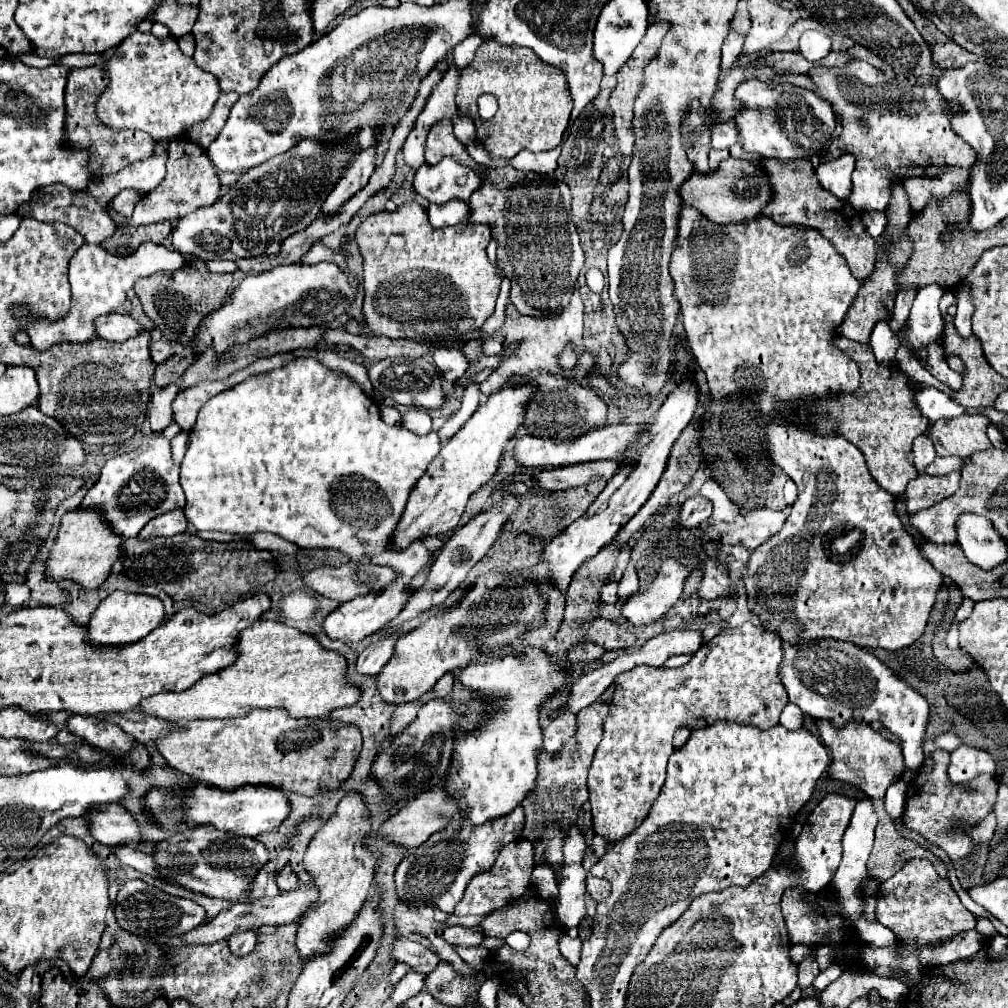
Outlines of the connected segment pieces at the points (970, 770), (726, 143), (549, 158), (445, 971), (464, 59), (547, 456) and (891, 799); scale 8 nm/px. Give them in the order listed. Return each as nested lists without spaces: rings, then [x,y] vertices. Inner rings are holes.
[[[961,745],[959,749],[951,751],[949,755],[951,755],[951,761],[947,767],[947,775],[955,785],[963,785],[983,773],[995,775],[995,761],[983,749]]]
[[[719,125],[715,129],[715,135],[713,135],[713,149],[725,149],[725,147],[731,147],[739,141],[739,133],[737,133],[737,125]]]
[[[559,147],[553,151],[547,151],[545,155],[523,151],[517,153],[511,159],[505,159],[507,165],[519,169],[519,171],[533,171],[533,173],[553,173],[557,169],[557,159],[559,159]]]
[[[439,961],[439,965],[427,973],[425,987],[439,1003],[453,1007],[463,1007],[463,997],[469,997],[480,989],[476,979],[461,979],[445,961]]]
[[[471,35],[471,37],[467,37],[465,41],[461,41],[461,43],[453,49],[453,55],[455,55],[453,61],[455,61],[455,67],[457,67],[459,73],[473,61],[473,55],[475,55],[475,51],[477,51],[479,45],[481,45],[481,43],[479,43],[479,37]]]
[[[611,425],[603,429],[595,429],[591,433],[585,433],[579,437],[579,441],[567,441],[567,445],[559,445],[557,441],[547,441],[547,439],[535,439],[531,435],[513,435],[513,459],[525,467],[525,469],[545,469],[545,467],[565,467],[573,463],[583,463],[583,461],[599,461],[599,459],[619,459],[619,453],[635,441],[643,433],[641,427],[637,425]]]
[[[899,779],[899,783],[893,783],[887,789],[887,795],[883,801],[885,801],[885,811],[891,815],[891,819],[901,817],[901,811],[905,805],[905,793],[907,793],[907,783],[903,779]]]

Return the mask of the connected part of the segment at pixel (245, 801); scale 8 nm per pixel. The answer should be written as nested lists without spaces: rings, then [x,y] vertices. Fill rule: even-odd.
[[[195,785],[189,799],[153,789],[141,799],[141,807],[149,813],[151,821],[161,825],[163,829],[175,829],[181,823],[187,823],[189,827],[215,825],[219,831],[227,831],[233,835],[245,835],[245,837],[257,837],[259,833],[275,831],[281,825],[281,821],[287,819],[291,811],[287,793],[279,789],[251,787],[251,789],[235,789],[229,793],[229,791],[211,789],[205,785]]]

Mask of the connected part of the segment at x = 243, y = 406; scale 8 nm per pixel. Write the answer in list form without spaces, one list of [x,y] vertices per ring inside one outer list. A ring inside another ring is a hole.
[[[311,357],[295,359],[291,365],[263,377],[249,377],[235,385],[235,389],[211,397],[201,407],[195,427],[189,431],[189,447],[181,463],[181,485],[187,495],[185,515],[199,531],[223,531],[231,535],[269,531],[303,549],[337,549],[351,559],[369,557],[379,565],[351,561],[341,567],[313,569],[303,579],[323,597],[339,603],[351,601],[359,595],[383,591],[397,579],[397,573],[411,579],[431,569],[433,555],[421,541],[409,545],[403,553],[391,553],[387,537],[391,537],[391,529],[399,523],[411,487],[425,473],[439,449],[441,443],[435,431],[419,437],[401,425],[385,425],[375,401],[351,379],[323,369]]]

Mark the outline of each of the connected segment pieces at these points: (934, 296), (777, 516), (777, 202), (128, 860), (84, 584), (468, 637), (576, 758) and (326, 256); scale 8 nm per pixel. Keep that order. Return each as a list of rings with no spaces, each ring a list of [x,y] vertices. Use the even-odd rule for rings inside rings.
[[[923,285],[915,297],[915,303],[911,307],[911,315],[907,319],[907,325],[903,331],[899,331],[899,339],[905,347],[909,347],[913,353],[929,345],[931,341],[937,341],[943,333],[945,321],[939,311],[939,299],[947,293],[941,285]]]
[[[759,509],[745,515],[737,515],[729,523],[709,517],[701,525],[701,537],[709,541],[719,541],[723,545],[741,543],[747,549],[755,549],[761,543],[765,543],[775,531],[779,531],[785,519],[787,511],[771,509]]]
[[[763,159],[759,161],[759,167],[767,173],[773,193],[771,201],[761,209],[761,215],[771,217],[781,225],[807,225],[819,229],[819,233],[823,233],[823,237],[827,237],[833,243],[837,253],[847,259],[853,277],[865,281],[871,275],[871,269],[875,267],[877,245],[875,239],[865,231],[861,223],[861,213],[855,211],[847,201],[839,201],[835,195],[821,189],[809,159],[799,161]]]
[[[117,845],[117,847],[113,847],[113,853],[115,853],[115,857],[121,861],[121,865],[133,867],[133,869],[137,869],[137,871],[141,871],[141,873],[151,875],[151,877],[159,877],[159,875],[155,873],[151,855],[145,855],[145,853],[137,851],[137,849],[129,847],[129,845]]]
[[[81,509],[69,511],[59,523],[59,533],[53,541],[43,575],[51,583],[69,579],[81,585],[83,591],[95,591],[103,585],[103,581],[109,577],[113,563],[119,559],[121,543],[123,539],[111,533],[107,523],[103,523],[99,511],[81,511]]]
[[[487,573],[477,579],[477,583],[469,589],[469,593],[463,597],[463,601],[459,605],[455,605],[447,611],[439,611],[437,615],[427,619],[421,627],[417,627],[415,631],[401,635],[397,639],[393,657],[383,667],[383,671],[377,675],[377,689],[379,689],[385,703],[401,705],[401,703],[415,701],[423,693],[431,691],[435,681],[441,675],[445,675],[447,671],[463,669],[463,665],[477,661],[479,653],[491,653],[495,649],[503,649],[503,645],[511,645],[525,631],[539,627],[543,623],[543,617],[545,617],[545,597],[539,597],[537,589],[533,585],[529,585],[523,577],[503,579],[499,573]],[[501,583],[507,583],[511,587],[515,587],[517,583],[525,583],[525,589],[523,591],[507,591],[507,589],[501,589]]]
[[[595,703],[587,709],[579,711],[579,733],[571,737],[571,745],[561,749],[557,755],[539,753],[539,781],[535,793],[523,801],[525,809],[525,831],[523,837],[529,839],[535,847],[535,859],[547,857],[555,865],[557,879],[559,879],[559,865],[563,863],[563,837],[571,823],[577,823],[579,829],[585,833],[591,829],[591,813],[585,813],[581,807],[589,799],[587,793],[587,769],[593,761],[593,753],[601,739],[601,725],[603,717],[607,715],[609,703]]]
[[[315,241],[315,243],[311,245],[310,250],[303,256],[301,262],[310,265],[321,261],[333,261],[333,263],[337,263],[339,267],[343,265],[341,269],[347,271],[347,263],[345,263],[345,259],[343,259],[337,251],[325,247],[321,241]]]

